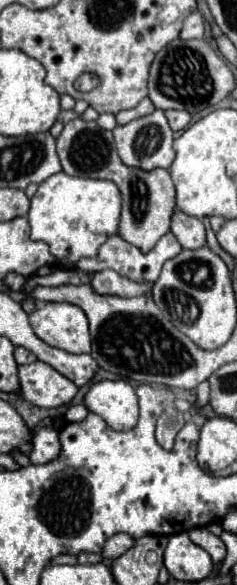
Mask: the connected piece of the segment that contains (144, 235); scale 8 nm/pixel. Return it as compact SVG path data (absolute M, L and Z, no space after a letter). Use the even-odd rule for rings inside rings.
M74 119L64 125L64 131L56 139L56 151L62 163L62 171L76 177L90 177L90 179L110 179L118 185L122 193L122 219L118 235L136 245L142 253L154 249L154 245L170 231L172 213L176 209L176 187L172 185L172 177L166 169L142 171L126 167L114 145L112 131L100 129L96 121L82 121Z

